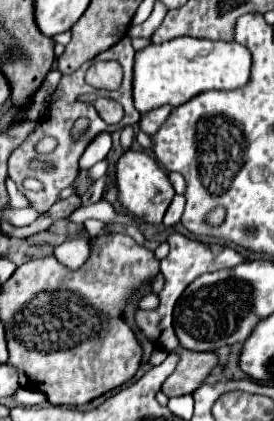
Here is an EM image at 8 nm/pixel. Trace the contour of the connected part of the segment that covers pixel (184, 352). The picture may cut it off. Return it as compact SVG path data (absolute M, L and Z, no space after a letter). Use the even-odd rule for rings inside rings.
M179 346L171 350L171 354L177 354L179 362L173 374L161 386L161 392L165 392L169 398L193 394L219 364L219 356L215 352L193 352Z

